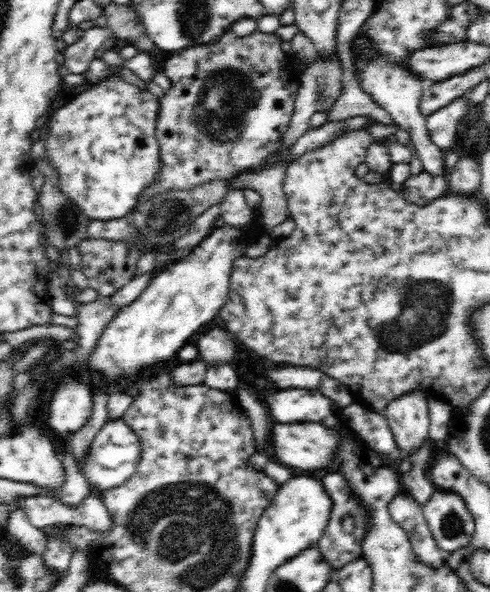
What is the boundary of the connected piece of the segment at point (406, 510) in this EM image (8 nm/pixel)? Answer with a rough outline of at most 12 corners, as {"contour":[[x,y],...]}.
{"contour":[[404,492],[390,500],[418,561],[436,571],[447,553],[430,532],[423,504]]}

